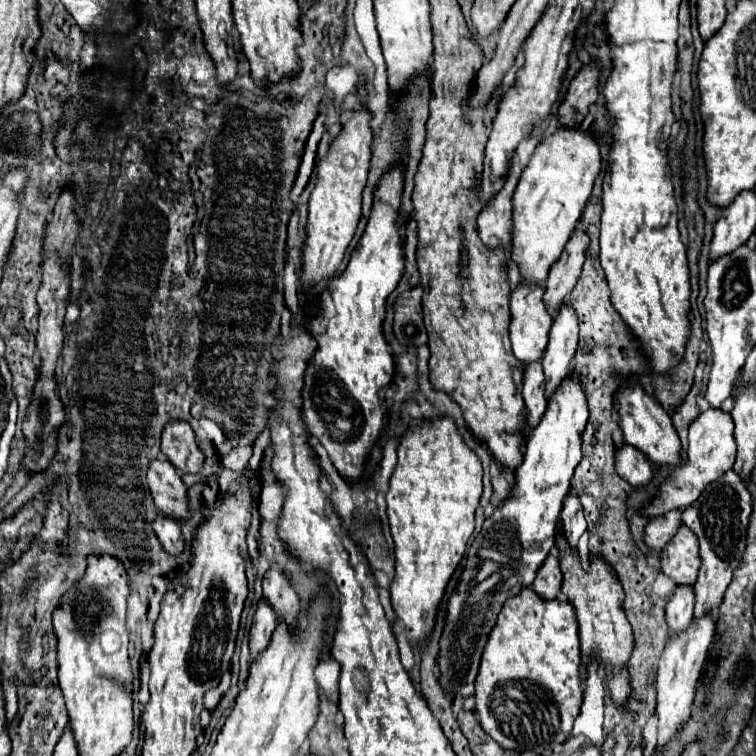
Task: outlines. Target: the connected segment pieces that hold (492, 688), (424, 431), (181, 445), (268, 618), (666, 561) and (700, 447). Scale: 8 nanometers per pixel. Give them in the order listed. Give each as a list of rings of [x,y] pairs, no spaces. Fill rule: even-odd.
[[[548,555],[544,559],[532,587],[522,587],[518,597],[514,595],[514,599],[508,599],[502,605],[498,623],[494,625],[494,631],[490,631],[488,635],[480,661],[480,671],[476,677],[476,711],[478,711],[476,715],[482,729],[502,747],[546,755],[558,743],[564,743],[568,739],[572,723],[580,713],[582,705],[580,629],[574,605],[570,601],[556,599],[562,587],[562,571],[556,557]]]
[[[438,417],[434,425],[420,425],[408,429],[398,447],[398,463],[390,479],[390,491],[386,495],[390,533],[394,539],[396,573],[390,585],[392,607],[398,621],[404,623],[404,635],[414,645],[430,643],[438,609],[444,599],[448,581],[452,579],[458,563],[464,557],[470,535],[474,533],[474,513],[482,497],[482,465],[480,459],[466,447],[454,421],[450,417]]]
[[[170,421],[162,431],[162,453],[168,457],[168,461],[182,473],[198,473],[204,461],[204,455],[200,453],[194,431],[186,421]]]
[[[262,597],[258,601],[258,609],[254,613],[254,621],[250,627],[250,655],[252,659],[268,645],[272,631],[276,627],[276,611],[270,607],[270,603]]]
[[[682,525],[676,537],[662,549],[662,573],[666,573],[678,585],[694,585],[698,579],[700,563],[702,561],[698,559],[698,535]]]
[[[706,409],[702,411],[690,425],[688,433],[688,455],[686,463],[678,465],[670,479],[666,479],[660,487],[660,495],[644,509],[644,515],[656,517],[664,515],[672,509],[688,507],[692,505],[706,485],[710,485],[714,479],[720,479],[720,475],[726,475],[726,471],[732,469],[736,455],[736,443],[734,443],[734,421],[730,419],[730,413],[722,409]]]

